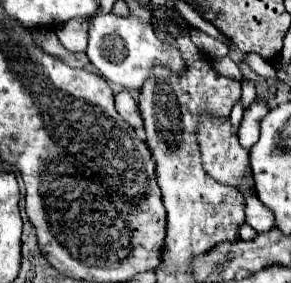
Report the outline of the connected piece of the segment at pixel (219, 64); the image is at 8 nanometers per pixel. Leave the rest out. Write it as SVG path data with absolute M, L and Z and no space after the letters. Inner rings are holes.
M222 57L222 59L212 59L212 67L224 75L224 77L230 77L230 79L240 79L240 69L238 65L230 59L230 57Z

